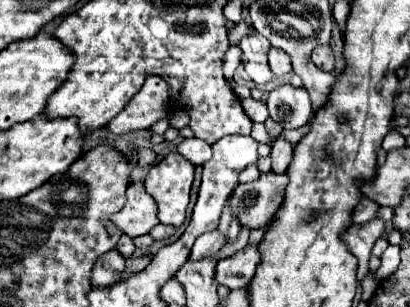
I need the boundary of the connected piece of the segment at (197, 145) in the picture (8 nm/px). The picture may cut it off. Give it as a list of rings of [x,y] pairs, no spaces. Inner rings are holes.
[[[187,138],[179,144],[177,152],[181,156],[185,156],[191,164],[199,166],[199,164],[205,164],[207,160],[211,160],[211,146],[199,138]]]

